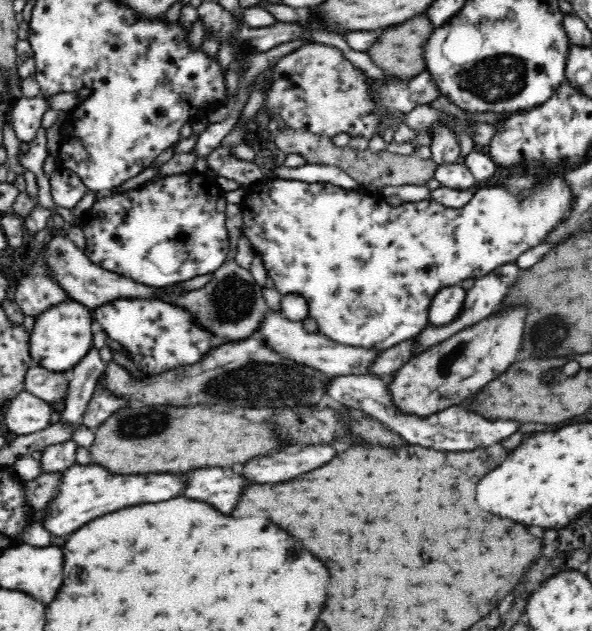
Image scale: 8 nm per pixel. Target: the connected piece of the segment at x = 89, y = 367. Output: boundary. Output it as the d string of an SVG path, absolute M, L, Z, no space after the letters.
M94 347L74 366L74 377L68 383L68 398L60 422L82 425L90 397L95 384L106 370L107 363L103 362Z

